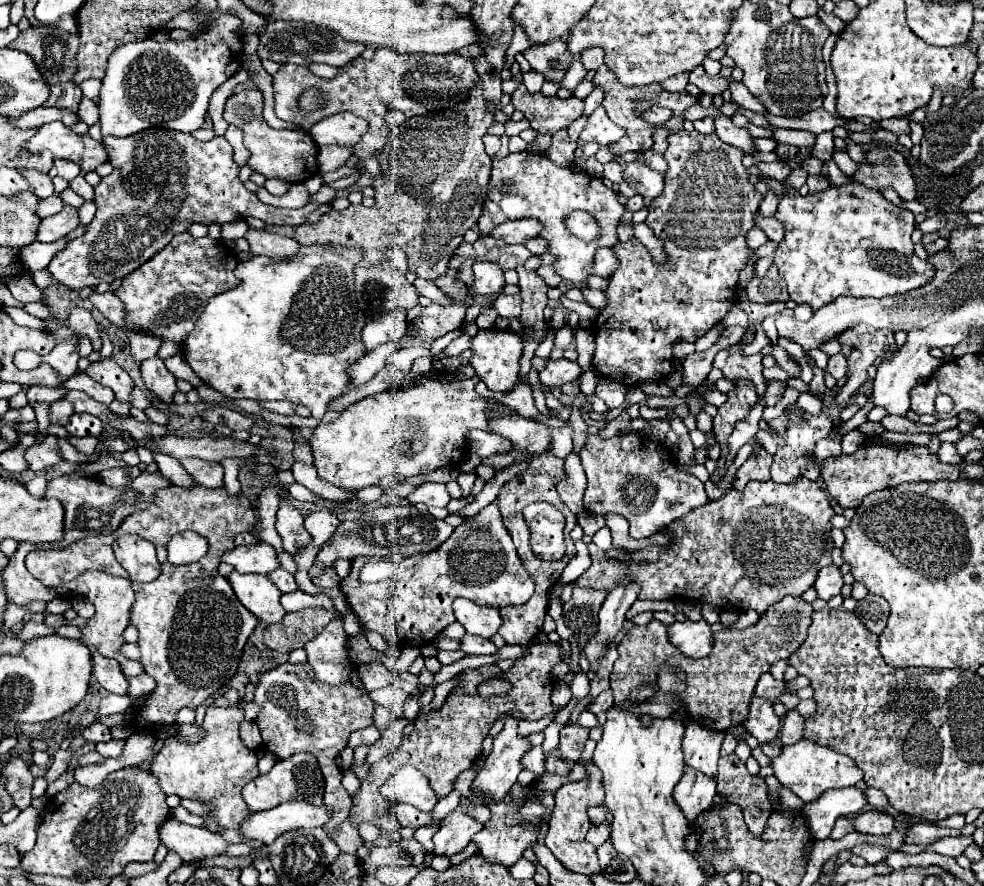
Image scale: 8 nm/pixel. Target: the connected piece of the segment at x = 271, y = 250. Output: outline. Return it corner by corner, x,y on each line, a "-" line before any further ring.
249,229
245,233
245,239
249,241
253,255
267,255
267,257
273,257
273,259
291,257
301,247
295,239
285,239
277,233
257,231
257,229

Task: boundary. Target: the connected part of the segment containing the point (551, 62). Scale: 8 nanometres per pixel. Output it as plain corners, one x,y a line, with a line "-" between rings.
551,39
551,43
543,43
543,47
529,47
523,51
531,69
545,75
547,81
561,83
563,75
571,63
571,53
565,47
565,41

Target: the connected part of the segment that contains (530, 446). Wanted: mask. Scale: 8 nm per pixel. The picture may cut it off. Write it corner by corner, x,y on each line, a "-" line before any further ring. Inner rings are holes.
497,411
489,413
489,423
491,423
491,429
495,429
499,435
513,441
513,451
507,455
487,457
487,459
483,459
483,463
505,467
505,465
513,463
513,459
521,451
529,451
531,455
535,455
535,453
545,453
551,449
553,439
551,439
551,431
547,425
527,421
521,415
501,417
501,415
497,415

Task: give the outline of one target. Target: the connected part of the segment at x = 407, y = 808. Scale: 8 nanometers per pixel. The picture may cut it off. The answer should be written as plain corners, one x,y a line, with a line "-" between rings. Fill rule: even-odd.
395,803
395,809
393,811
395,811
395,819
403,827
419,829
419,827
425,827
425,825
435,825
431,811
425,813
425,811
419,811
419,809
411,807
411,805
405,805
405,803

